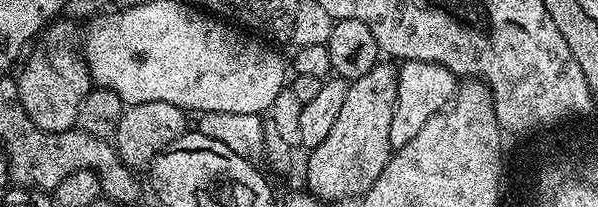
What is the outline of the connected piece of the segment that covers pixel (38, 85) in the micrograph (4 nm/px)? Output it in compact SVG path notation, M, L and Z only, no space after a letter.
M67 17L57 18L49 23L42 32L42 39L45 39L45 43L37 42L27 52L28 60L26 60L26 55L23 60L24 68L21 69L16 79L22 107L26 109L26 113L30 113L30 119L40 129L73 130L76 127L78 105L82 105L82 97L86 97L86 93L90 93L94 88L92 75L88 72L88 63L83 54L77 48L75 51L68 44L74 42L75 39L77 42L76 27L77 24Z

